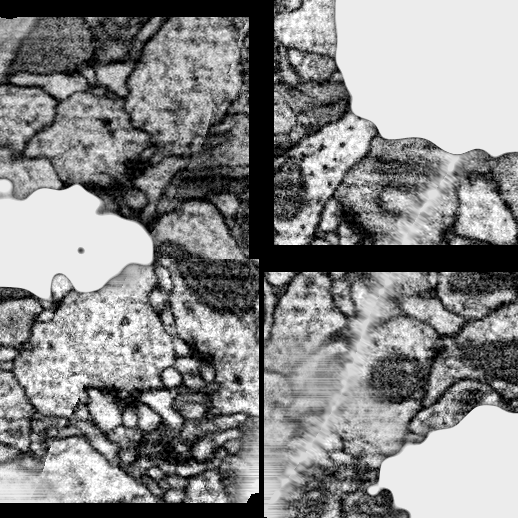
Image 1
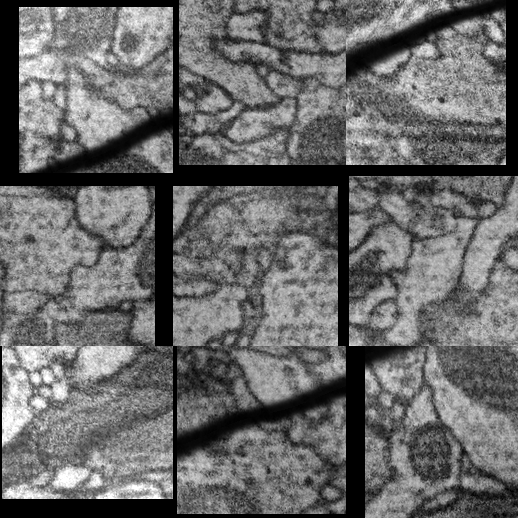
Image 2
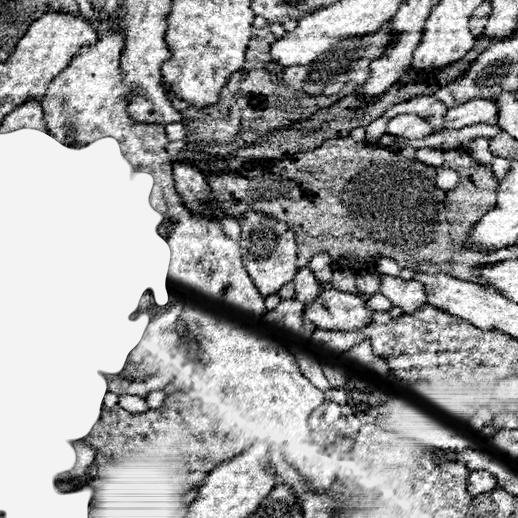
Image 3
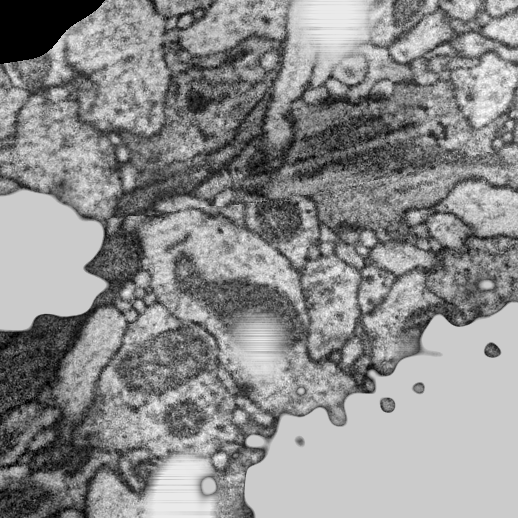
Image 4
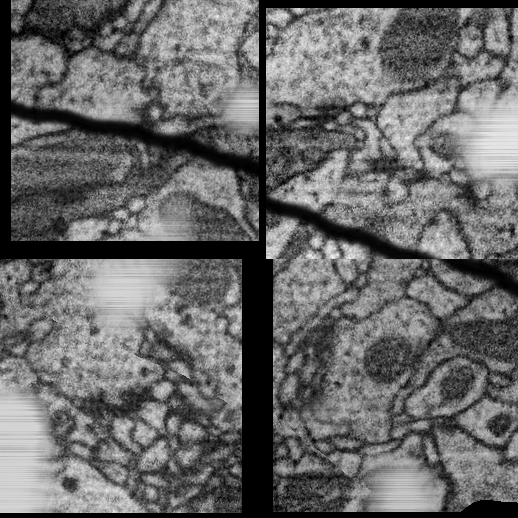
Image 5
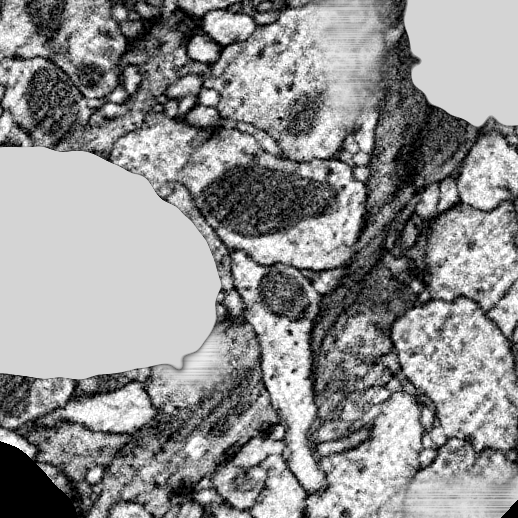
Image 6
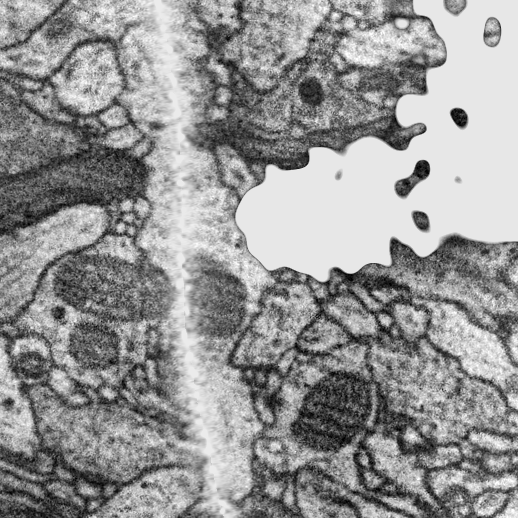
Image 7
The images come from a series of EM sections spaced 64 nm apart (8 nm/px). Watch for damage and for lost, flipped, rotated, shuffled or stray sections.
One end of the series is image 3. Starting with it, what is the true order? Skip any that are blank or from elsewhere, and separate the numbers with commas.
3, 7, 4, 2, 6, 1, 5

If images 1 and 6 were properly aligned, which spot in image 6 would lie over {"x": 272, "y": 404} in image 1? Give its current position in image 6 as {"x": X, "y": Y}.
{"x": 148, "y": 168}

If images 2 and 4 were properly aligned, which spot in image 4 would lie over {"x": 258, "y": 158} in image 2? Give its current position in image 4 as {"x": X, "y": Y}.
{"x": 490, "y": 308}

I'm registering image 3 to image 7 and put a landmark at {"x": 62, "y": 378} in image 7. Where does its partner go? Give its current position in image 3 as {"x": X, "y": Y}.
{"x": 113, "y": 401}

